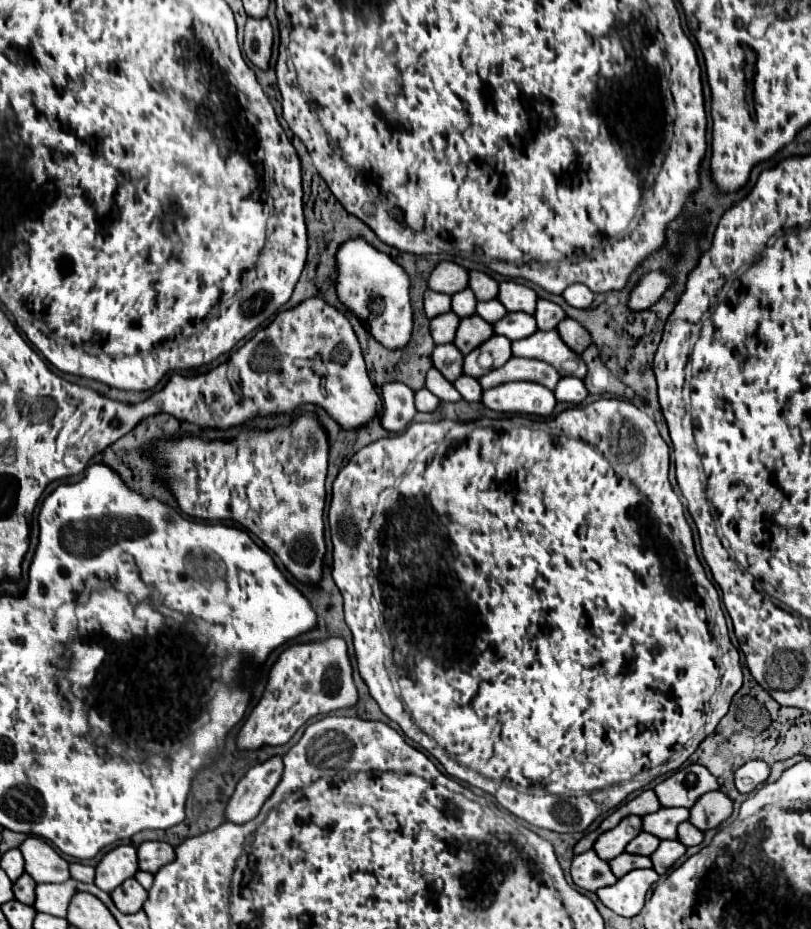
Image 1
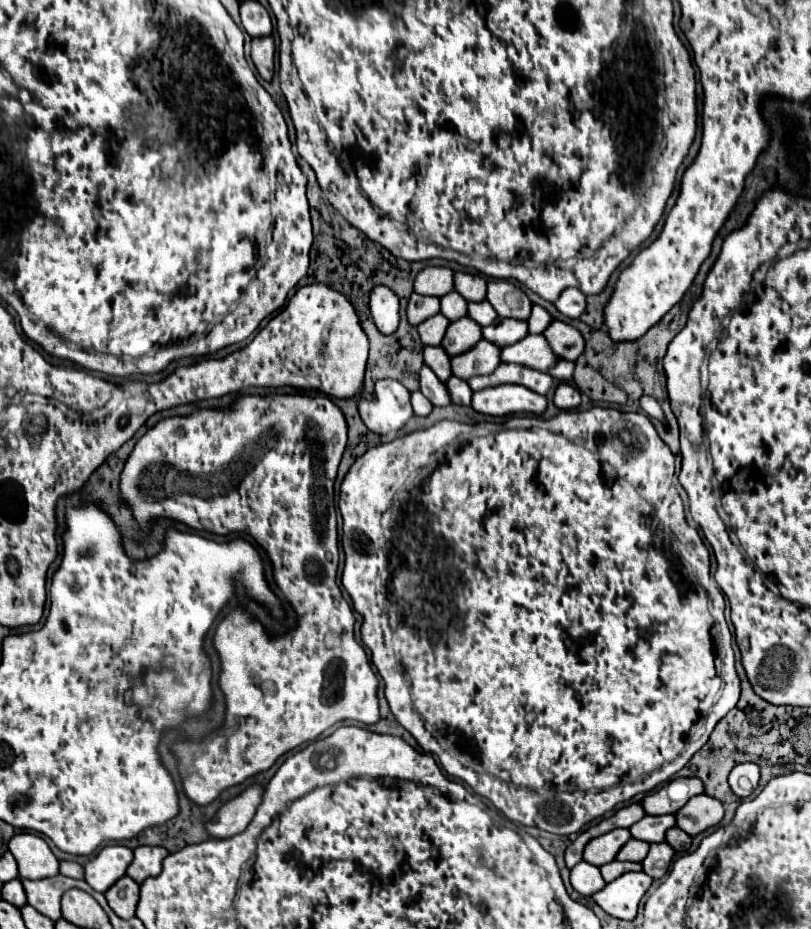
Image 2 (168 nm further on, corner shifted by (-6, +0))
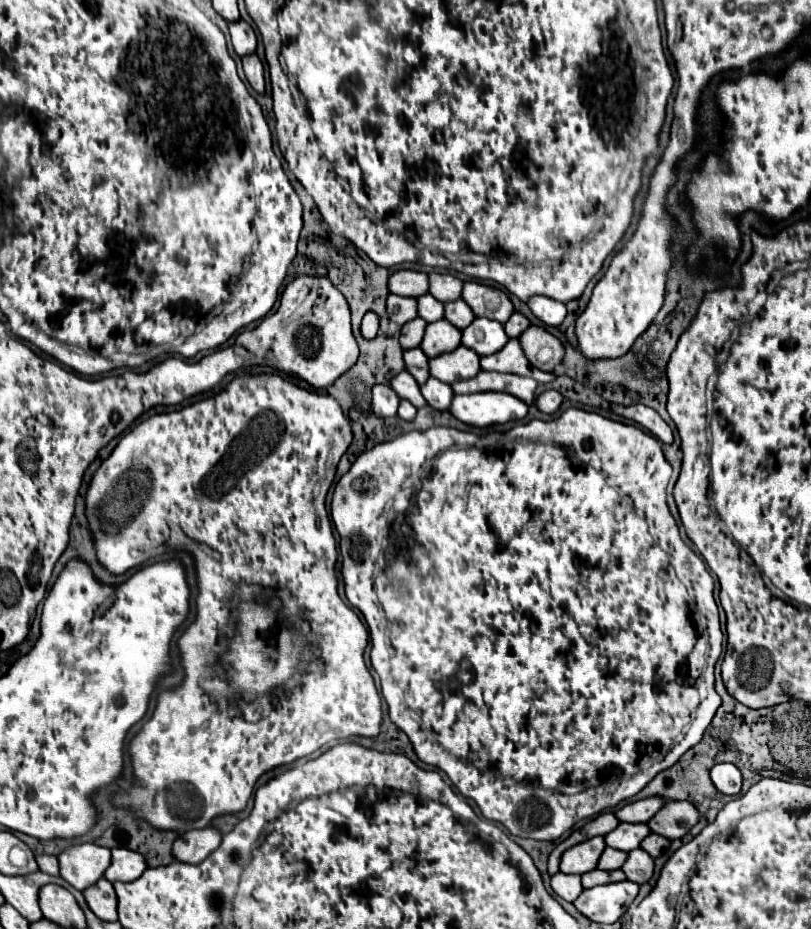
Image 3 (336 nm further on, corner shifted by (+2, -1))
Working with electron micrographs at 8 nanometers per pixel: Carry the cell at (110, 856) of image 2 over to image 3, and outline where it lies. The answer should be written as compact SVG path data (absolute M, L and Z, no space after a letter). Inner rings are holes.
M77 844L77 846L69 846L65 848L59 856L59 876L69 882L73 888L83 890L91 884L95 884L99 878L103 878L103 872L107 870L107 866L111 864L111 852L97 846L97 844Z

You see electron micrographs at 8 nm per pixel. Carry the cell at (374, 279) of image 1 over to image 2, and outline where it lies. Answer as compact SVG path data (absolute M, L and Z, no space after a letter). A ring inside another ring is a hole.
M375 285L369 293L369 309L377 329L391 335L399 327L399 297L387 285Z

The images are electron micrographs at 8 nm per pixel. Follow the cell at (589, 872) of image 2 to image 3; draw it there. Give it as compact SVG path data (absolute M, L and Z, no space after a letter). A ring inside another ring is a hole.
M563 872L555 874L551 878L551 888L557 896L561 896L563 900L567 902L573 902L581 892L583 892L583 886L581 886L581 876L567 876Z

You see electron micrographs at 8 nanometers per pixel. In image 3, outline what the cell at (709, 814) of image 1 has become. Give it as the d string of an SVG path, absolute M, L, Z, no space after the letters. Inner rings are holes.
M667 802L649 822L649 830L653 834L665 836L669 840L683 838L693 824L697 824L699 812L695 812L693 804L687 802Z

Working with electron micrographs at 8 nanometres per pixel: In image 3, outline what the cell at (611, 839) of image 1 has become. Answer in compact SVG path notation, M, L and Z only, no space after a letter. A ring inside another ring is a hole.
M589 838L581 844L575 844L573 848L563 852L559 870L565 874L579 874L579 876L591 872L597 866L603 848L605 848L603 838Z

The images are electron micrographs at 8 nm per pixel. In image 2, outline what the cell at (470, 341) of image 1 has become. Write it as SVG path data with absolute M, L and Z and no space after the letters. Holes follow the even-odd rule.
M469 317L457 319L447 329L447 337L443 339L441 345L449 355L461 355L463 351L473 349L483 339L481 329L483 327L479 323L475 323L473 319L469 319Z

